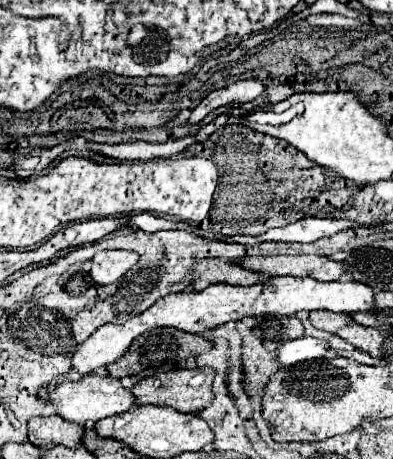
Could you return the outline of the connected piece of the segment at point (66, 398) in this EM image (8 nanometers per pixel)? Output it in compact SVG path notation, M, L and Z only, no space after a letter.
M87 374L79 378L77 382L71 380L61 380L61 382L51 382L45 384L43 390L39 390L39 396L43 400L49 400L55 406L55 412L67 420L67 422L97 422L107 416L115 416L121 412L127 412L131 406L135 406L133 394L121 386L119 380L109 378L109 376L97 376L97 374Z

